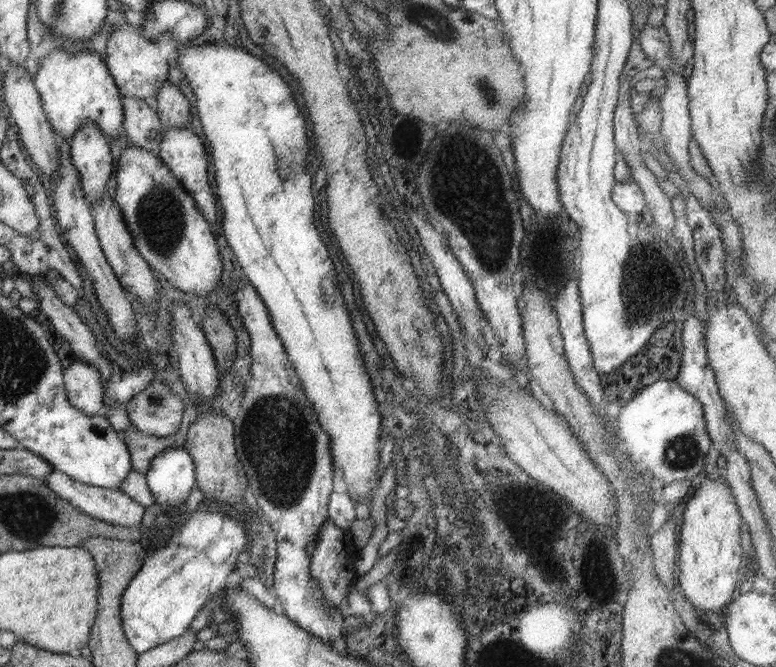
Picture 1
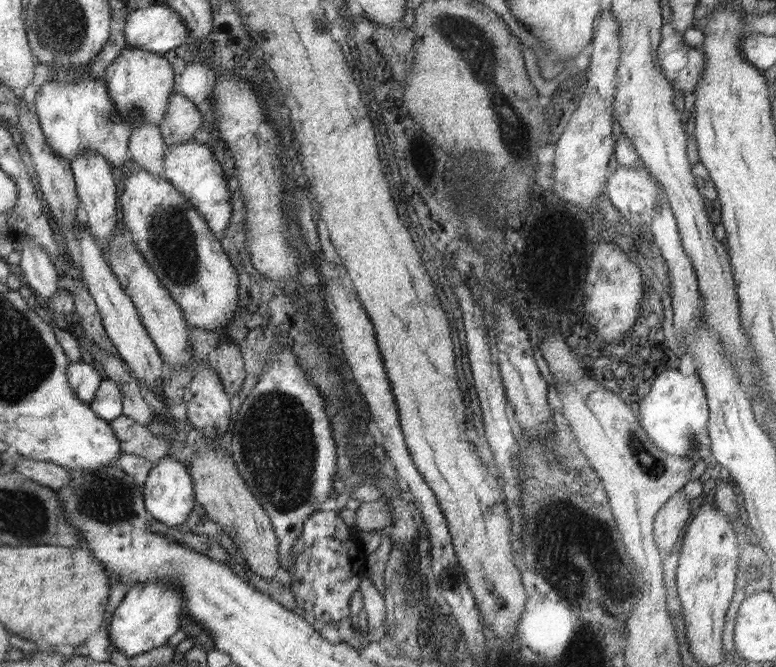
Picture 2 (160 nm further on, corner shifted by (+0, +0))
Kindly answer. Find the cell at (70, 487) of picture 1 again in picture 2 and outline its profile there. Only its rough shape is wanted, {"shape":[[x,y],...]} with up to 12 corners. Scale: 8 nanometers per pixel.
{"shape":[[22,457],[15,471],[58,490],[69,483],[66,468]]}

